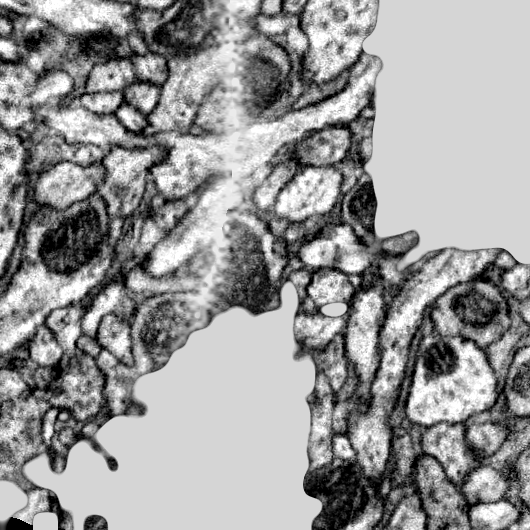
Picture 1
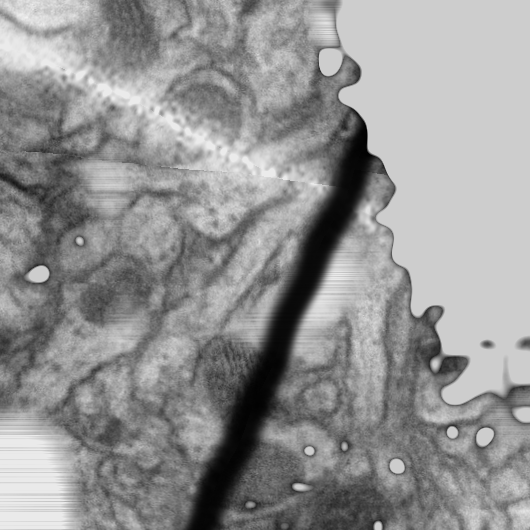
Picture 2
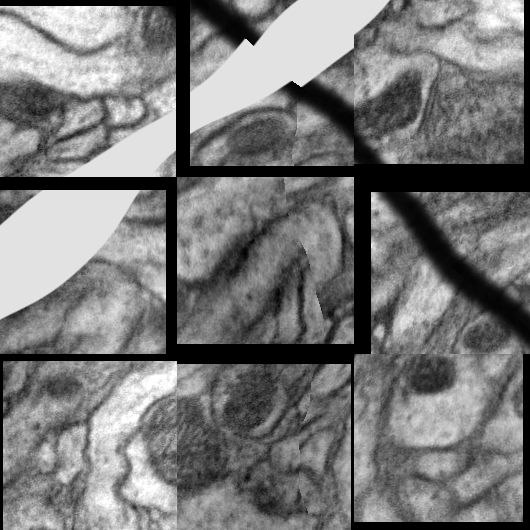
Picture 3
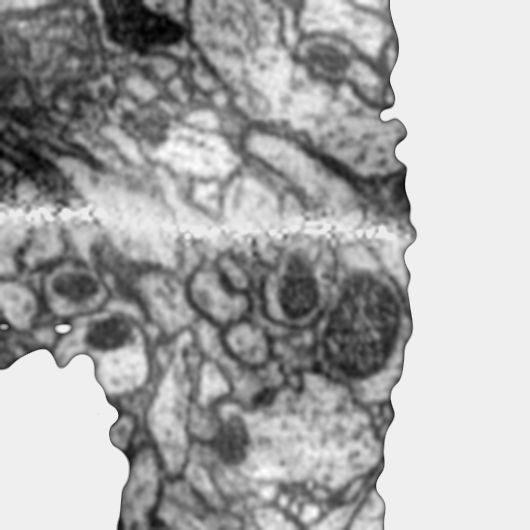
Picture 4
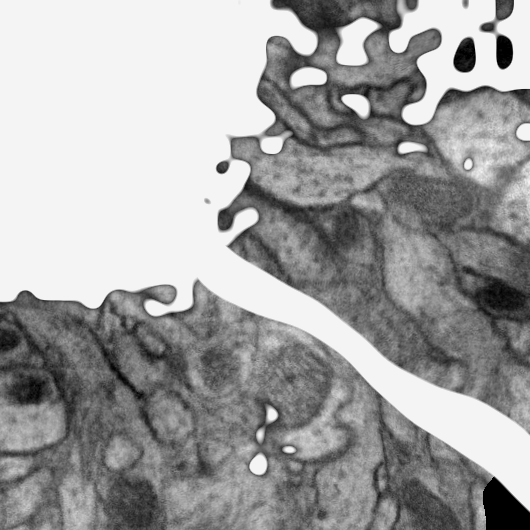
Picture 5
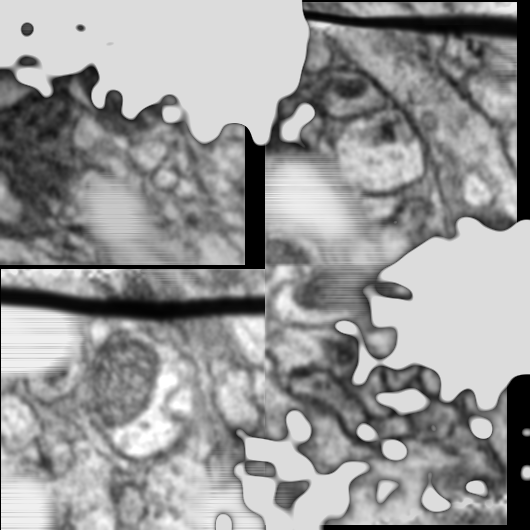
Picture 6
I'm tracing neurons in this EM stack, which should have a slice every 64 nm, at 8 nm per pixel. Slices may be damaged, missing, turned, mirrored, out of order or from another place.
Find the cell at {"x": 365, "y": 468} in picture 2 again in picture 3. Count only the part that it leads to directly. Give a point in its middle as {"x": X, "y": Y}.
{"x": 336, "y": 529}

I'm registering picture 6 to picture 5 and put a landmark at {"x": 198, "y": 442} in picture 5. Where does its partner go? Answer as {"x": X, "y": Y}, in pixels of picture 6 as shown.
{"x": 38, "y": 436}

